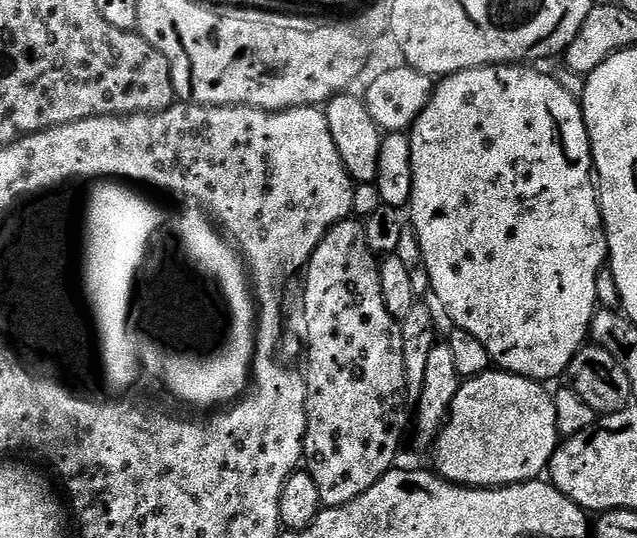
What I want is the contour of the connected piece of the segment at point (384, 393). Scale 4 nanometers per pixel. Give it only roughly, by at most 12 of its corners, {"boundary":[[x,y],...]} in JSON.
{"boundary":[[365,223],[304,269],[305,471],[327,508],[395,467],[402,325]]}

